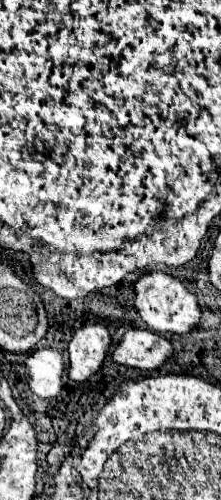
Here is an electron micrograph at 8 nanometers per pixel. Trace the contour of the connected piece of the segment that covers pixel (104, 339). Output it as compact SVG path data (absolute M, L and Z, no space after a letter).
M87 325L75 331L69 343L69 379L83 383L97 375L107 359L111 335L103 325Z

